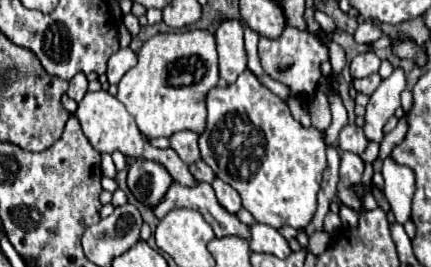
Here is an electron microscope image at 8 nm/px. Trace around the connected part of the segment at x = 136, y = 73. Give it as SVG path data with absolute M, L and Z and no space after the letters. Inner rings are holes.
M193 30L193 32L167 32L157 34L147 40L139 50L139 62L133 66L119 82L117 98L125 104L125 108L135 118L141 134L145 138L171 138L175 132L191 130L195 134L203 134L207 122L207 94L219 86L219 68L217 68L217 50L215 50L215 36L207 34L207 30Z

